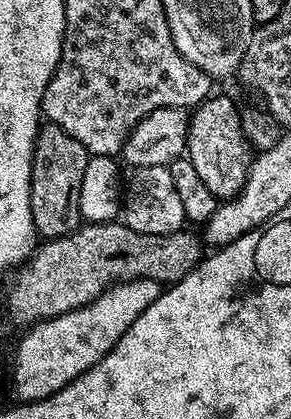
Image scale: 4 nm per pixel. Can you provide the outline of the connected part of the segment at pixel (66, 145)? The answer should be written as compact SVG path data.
M45 122L36 132L36 144L32 150L32 176L30 177L30 209L32 223L36 226L37 236L41 240L61 239L63 235L70 235L81 226L80 194L82 193L82 177L86 173L89 153L66 129L58 125Z

